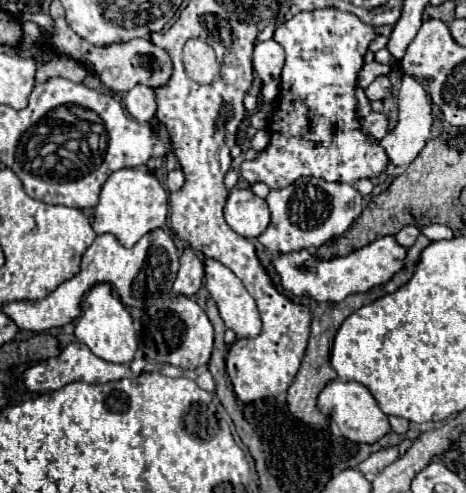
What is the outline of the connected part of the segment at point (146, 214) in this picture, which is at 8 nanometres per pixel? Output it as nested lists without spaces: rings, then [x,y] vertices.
[[[118,169],[100,189],[100,201],[94,209],[94,231],[98,235],[112,233],[124,247],[132,247],[152,229],[164,227],[168,215],[168,193],[158,179],[146,169]]]

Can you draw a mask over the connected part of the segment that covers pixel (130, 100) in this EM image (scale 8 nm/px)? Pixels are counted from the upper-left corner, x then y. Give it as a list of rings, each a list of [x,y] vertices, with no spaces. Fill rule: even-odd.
[[[136,85],[134,89],[128,91],[126,99],[126,109],[136,121],[150,121],[156,113],[156,97],[154,89],[146,85]]]

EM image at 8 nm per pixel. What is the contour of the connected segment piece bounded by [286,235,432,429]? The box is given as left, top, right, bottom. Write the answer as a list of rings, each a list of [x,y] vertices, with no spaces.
[[[420,235],[418,241],[408,249],[406,269],[400,271],[400,273],[398,273],[392,281],[388,281],[386,285],[382,285],[382,287],[378,287],[378,289],[370,289],[368,293],[350,295],[350,297],[346,297],[344,301],[340,301],[340,303],[318,303],[318,307],[314,309],[314,315],[312,315],[312,333],[310,333],[310,343],[308,343],[306,355],[304,355],[304,359],[302,359],[302,367],[300,367],[300,371],[296,373],[296,377],[294,377],[294,381],[292,381],[290,389],[288,389],[288,397],[286,397],[288,411],[290,411],[290,415],[292,415],[296,421],[300,421],[300,423],[304,423],[304,425],[308,425],[308,427],[312,427],[312,429],[326,429],[326,427],[328,427],[328,419],[316,409],[316,399],[318,399],[318,393],[326,387],[326,383],[332,381],[332,379],[336,379],[336,373],[334,373],[334,369],[330,367],[328,357],[330,357],[332,339],[334,339],[338,327],[342,325],[342,321],[344,321],[350,313],[354,313],[354,311],[360,309],[362,305],[368,305],[368,303],[372,303],[372,301],[376,301],[376,299],[388,295],[388,293],[394,293],[394,291],[400,289],[404,283],[408,283],[408,281],[412,279],[414,271],[416,271],[420,253],[422,253],[424,247],[428,247],[430,243],[432,243],[432,241],[430,241],[426,235]]]

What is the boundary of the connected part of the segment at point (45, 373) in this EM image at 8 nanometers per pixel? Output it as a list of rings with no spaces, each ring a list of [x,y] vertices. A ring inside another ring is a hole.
[[[76,341],[76,343],[66,345],[58,357],[52,357],[52,359],[46,359],[46,361],[40,361],[40,363],[28,367],[28,369],[22,373],[22,381],[24,381],[24,385],[26,385],[28,391],[40,395],[40,391],[42,391],[42,393],[58,391],[58,389],[62,389],[64,385],[74,383],[74,381],[84,381],[84,383],[108,383],[108,381],[122,379],[124,375],[126,375],[126,365],[116,365],[116,363],[102,361],[102,359],[96,357],[84,343]]]

